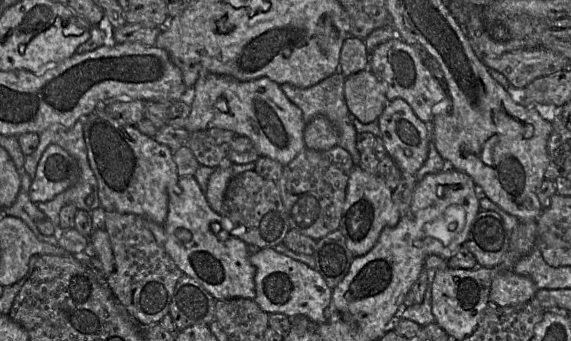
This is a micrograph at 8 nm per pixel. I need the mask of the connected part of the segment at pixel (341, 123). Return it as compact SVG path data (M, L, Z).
M336 72L316 85L308 88L296 87L288 83L282 84L280 86L287 98L299 109L301 109L306 123L310 122L318 115L327 117L338 131L339 141L337 146L347 150L352 156L354 165L359 165L360 151L357 149L356 145L356 137L358 132L353 125L351 113L348 113L343 99L344 82L345 77L341 73Z

